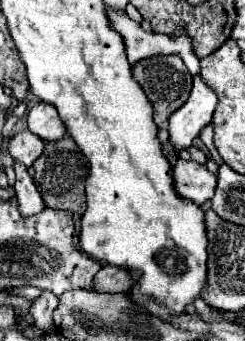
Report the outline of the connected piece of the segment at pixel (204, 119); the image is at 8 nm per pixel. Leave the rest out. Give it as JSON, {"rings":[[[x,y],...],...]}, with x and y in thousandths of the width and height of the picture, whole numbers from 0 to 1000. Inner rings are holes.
{"rings":[[[796,223],[771,293],[690,346],[690,416],[722,446],[771,434],[788,405],[812,399],[820,375],[861,358],[878,311],[878,270],[829,246],[820,223]]]}

